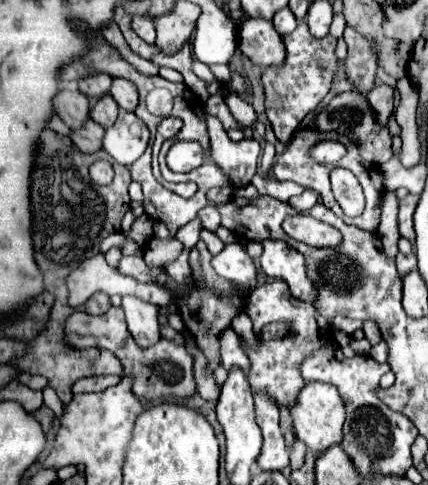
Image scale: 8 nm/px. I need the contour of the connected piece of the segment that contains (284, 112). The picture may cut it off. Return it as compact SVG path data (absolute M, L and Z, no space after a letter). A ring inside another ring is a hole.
M300 21L298 27L290 35L284 35L282 39L286 45L286 59L282 65L272 65L262 71L262 85L266 93L268 121L272 123L276 137L286 143L290 141L302 119L308 113L312 113L330 91L338 71L338 59L334 55L336 37L332 35L326 35L322 39L312 37L304 21ZM320 63L324 63L324 67L320 67Z

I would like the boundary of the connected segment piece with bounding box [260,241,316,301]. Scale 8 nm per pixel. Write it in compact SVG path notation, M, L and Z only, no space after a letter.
M260 241L260 245L260 271L268 277L286 281L296 299L314 301L316 291L306 279L304 257L284 241Z

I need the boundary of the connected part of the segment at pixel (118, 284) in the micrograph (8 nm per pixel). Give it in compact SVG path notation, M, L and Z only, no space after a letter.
M96 255L96 257L90 257L90 259L86 259L84 263L80 263L68 277L66 277L66 287L68 287L68 303L70 303L70 307L80 307L88 297L92 297L94 293L98 293L98 291L102 291L102 293L106 293L106 295L136 295L136 297L140 297L140 299L144 299L144 301L148 301L148 303L154 303L154 305L160 305L160 307L166 307L166 305L170 305L172 303L172 291L164 291L164 289L160 289L160 287L156 287L156 285L144 285L144 283L138 283L136 279L132 279L132 277L126 277L126 275L120 275L116 269L112 269L108 263L106 263L106 259L104 259L104 255Z

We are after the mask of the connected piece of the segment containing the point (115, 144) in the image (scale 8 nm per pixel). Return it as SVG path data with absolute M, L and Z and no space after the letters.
M120 109L116 123L104 131L102 147L120 165L132 165L146 151L148 137L148 127L134 113Z

